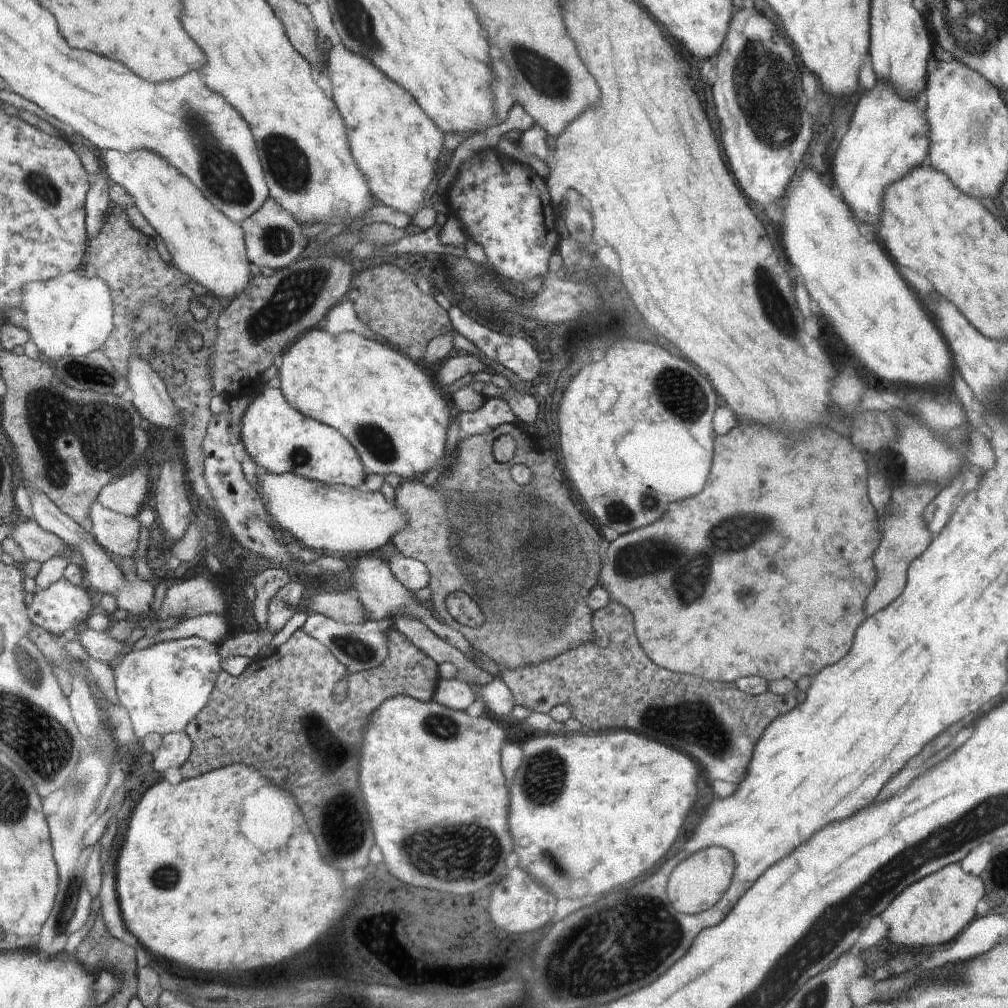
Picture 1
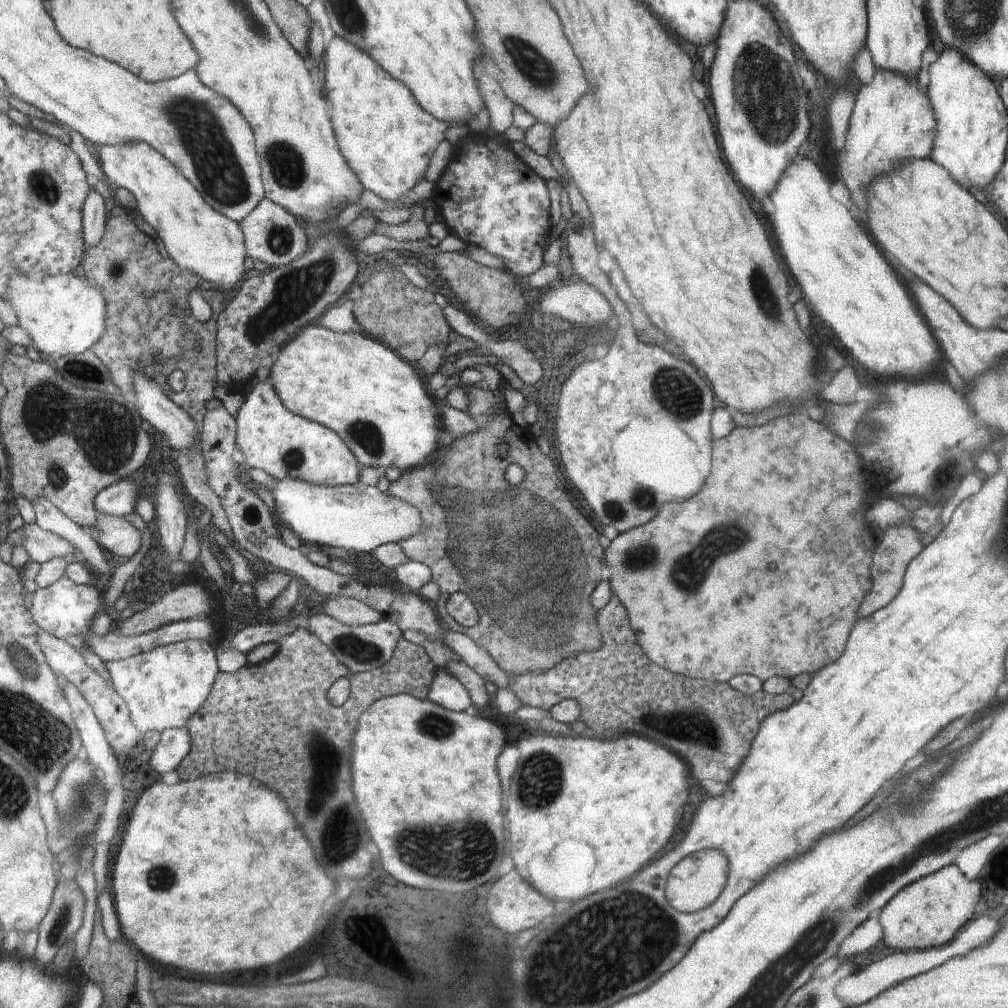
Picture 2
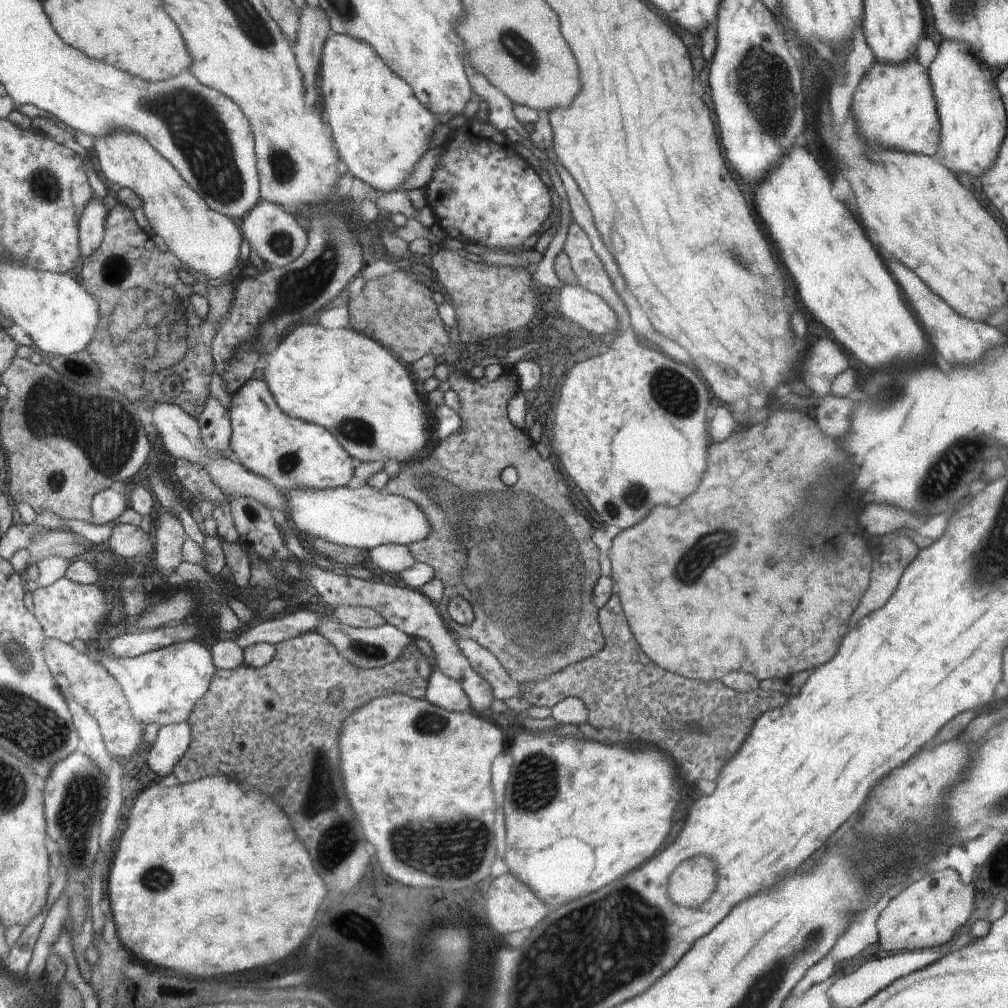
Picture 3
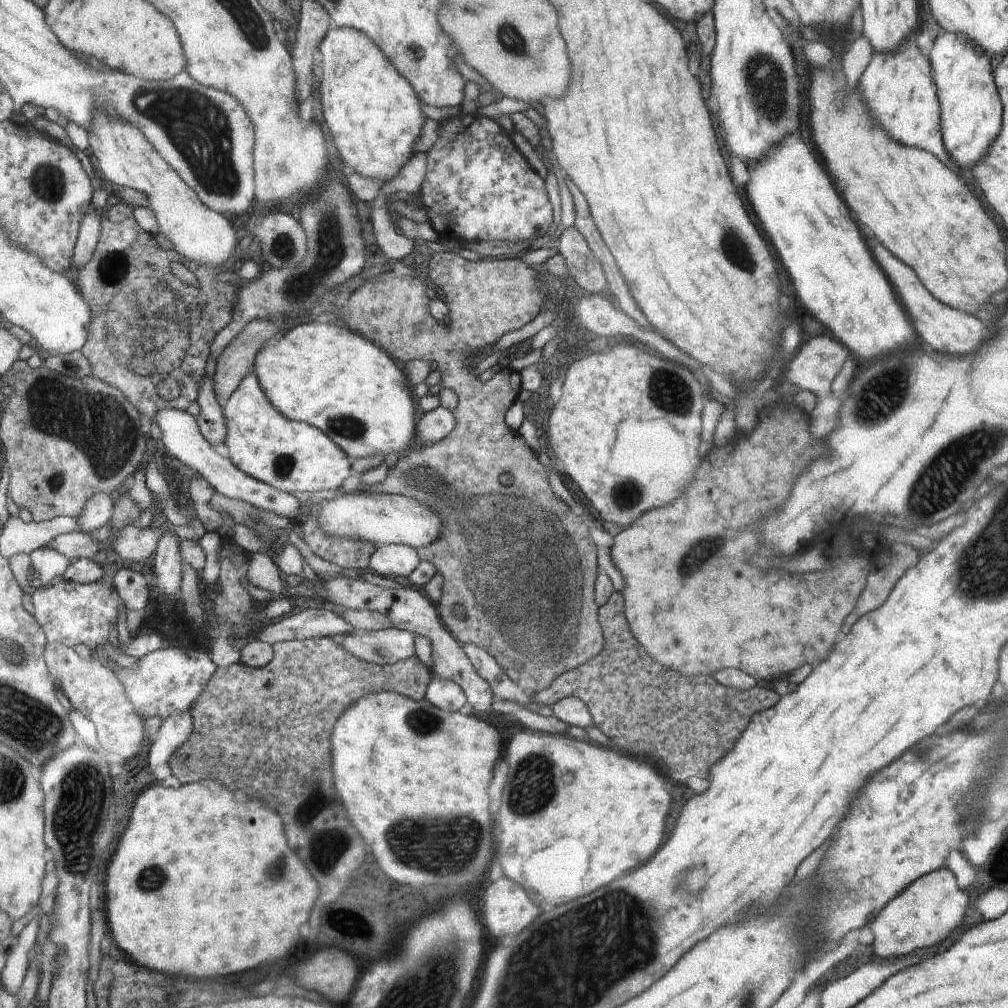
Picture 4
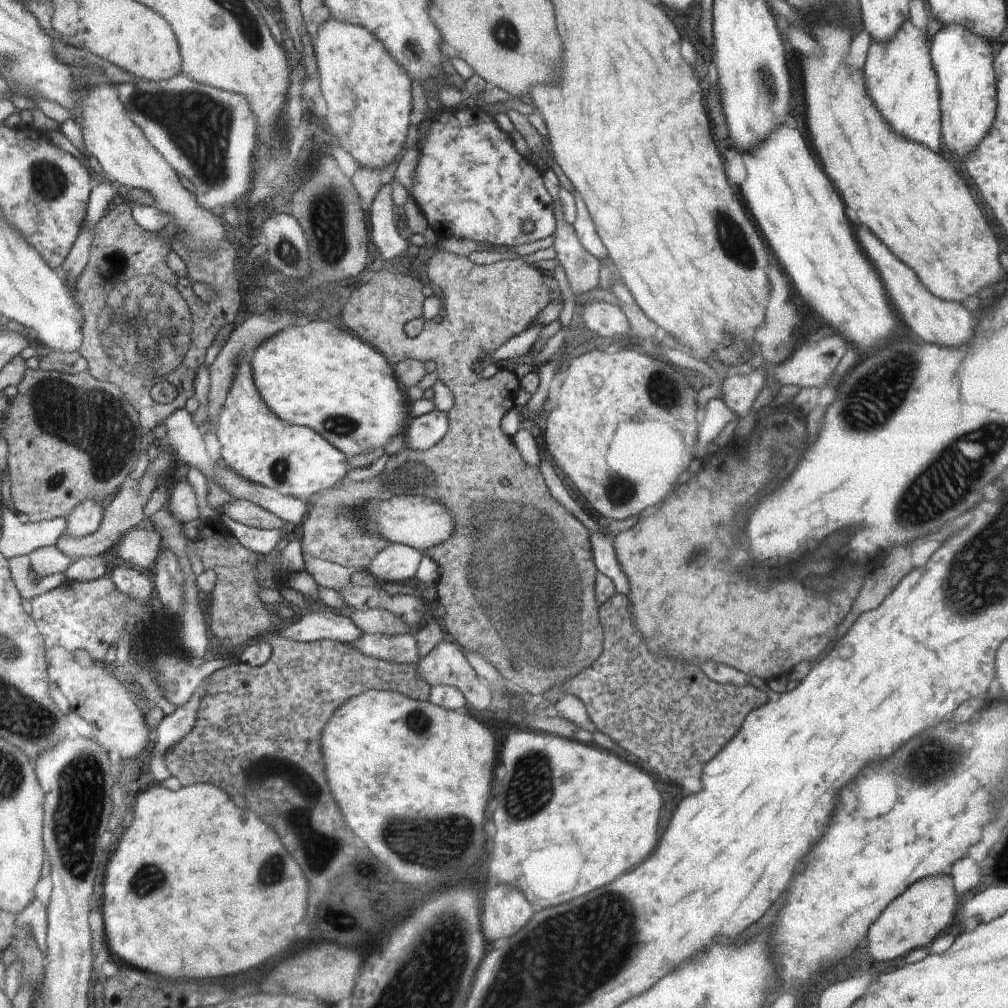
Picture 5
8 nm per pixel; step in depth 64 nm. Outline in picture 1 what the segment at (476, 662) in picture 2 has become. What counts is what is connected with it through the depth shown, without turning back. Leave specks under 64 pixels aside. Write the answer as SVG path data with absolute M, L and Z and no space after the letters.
M366 554L357 556L351 559L351 565L354 568L354 582L352 583L351 593L356 593L360 606L366 610L366 621L380 622L386 618L392 618L396 612L403 614L403 616L418 619L425 626L427 626L436 636L439 636L444 642L450 646L461 650L470 660L473 661L471 644L466 640L466 637L457 630L450 628L446 623L442 622L436 617L428 604L421 603L415 594L409 592L389 570L387 561L383 556L370 557Z

